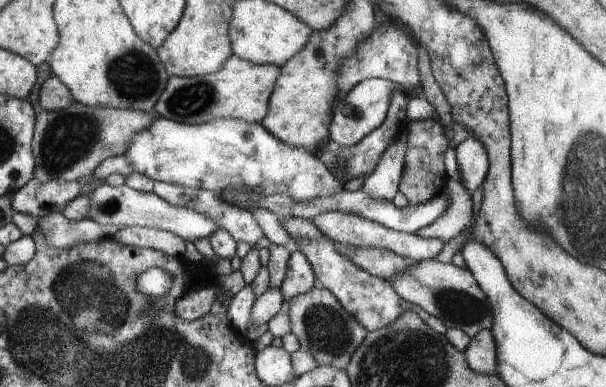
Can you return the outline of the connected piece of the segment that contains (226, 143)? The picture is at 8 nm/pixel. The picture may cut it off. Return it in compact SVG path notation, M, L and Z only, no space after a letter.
M160 115L151 128L133 137L124 155L133 172L155 182L193 189L216 192L241 185L264 196L289 195L295 201L331 197L344 191L344 185L309 149L279 141L263 124L243 119L213 119L201 125L189 125Z

